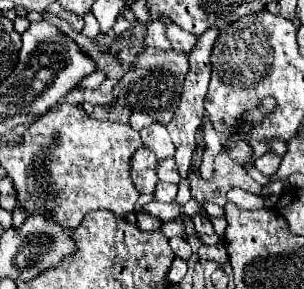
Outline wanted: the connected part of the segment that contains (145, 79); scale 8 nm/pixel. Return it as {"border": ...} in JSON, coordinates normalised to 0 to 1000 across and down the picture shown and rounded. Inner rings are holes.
{"border":[[[576,176],[536,183],[543,197],[543,239],[523,246],[523,232],[497,232],[497,239],[431,239],[405,260],[405,273],[372,301],[372,349],[385,363],[411,363],[411,370],[438,370],[457,384],[477,384],[484,398],[497,398],[510,419],[549,433],[582,377],[589,356],[589,329],[602,308],[602,273],[609,253],[622,239],[615,197],[589,190]]]}

